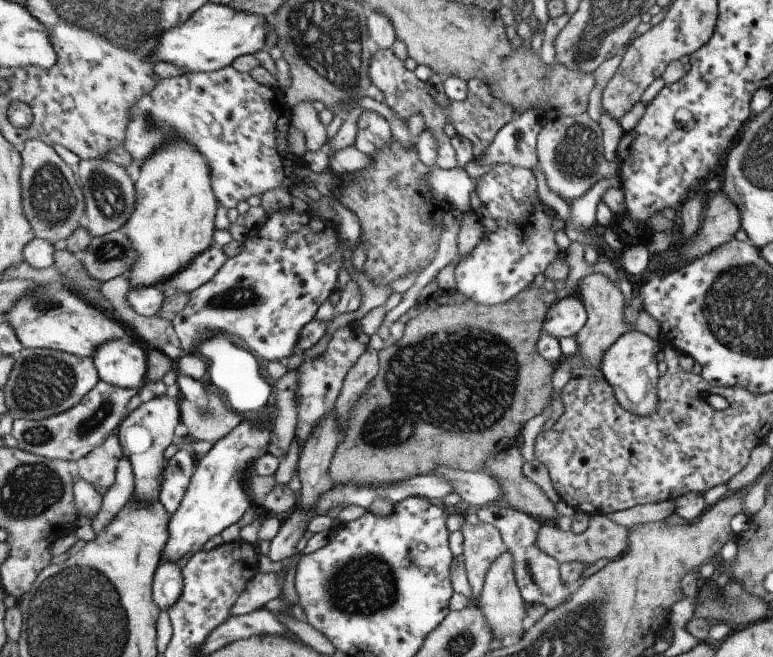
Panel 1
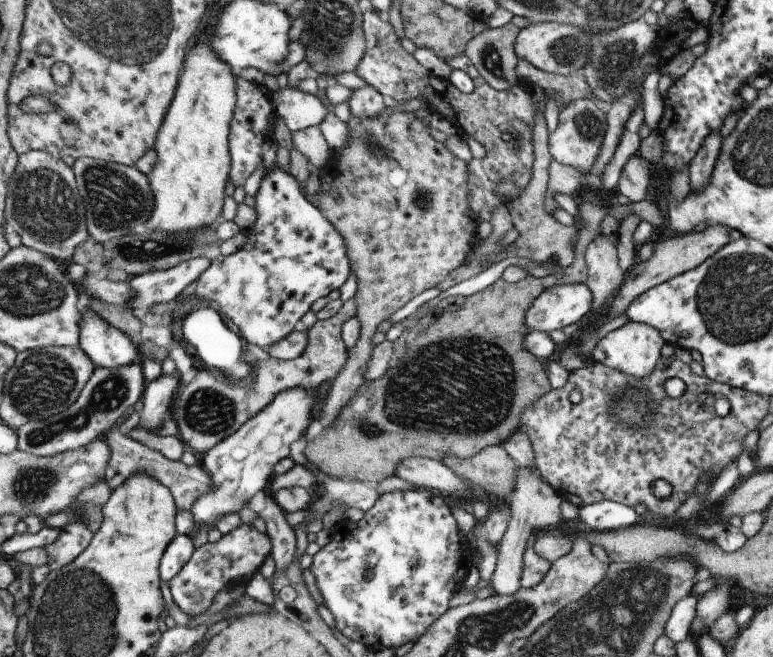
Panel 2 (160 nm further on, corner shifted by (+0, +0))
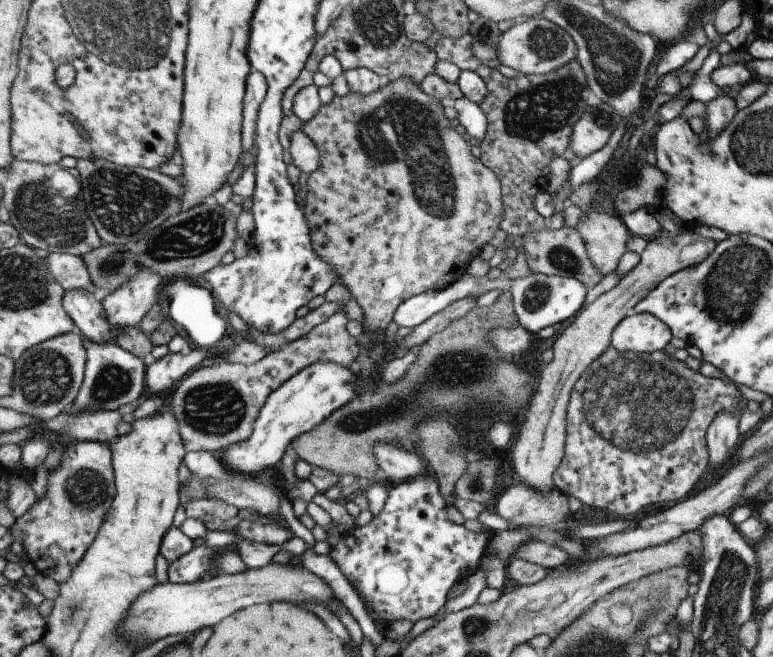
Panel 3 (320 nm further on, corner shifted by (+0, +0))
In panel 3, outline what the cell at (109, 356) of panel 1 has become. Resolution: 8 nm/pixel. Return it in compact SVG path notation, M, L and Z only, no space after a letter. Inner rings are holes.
M69 289L63 302L81 334L96 343L115 343L112 340L115 334L110 330L106 310L97 293L89 289Z

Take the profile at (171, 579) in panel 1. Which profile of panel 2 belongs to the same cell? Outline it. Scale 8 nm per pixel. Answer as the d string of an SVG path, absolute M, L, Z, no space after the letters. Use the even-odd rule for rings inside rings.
M178 532L163 555L160 564L162 580L169 584L170 580L175 578L191 560L196 550L197 546L195 546L193 536Z

